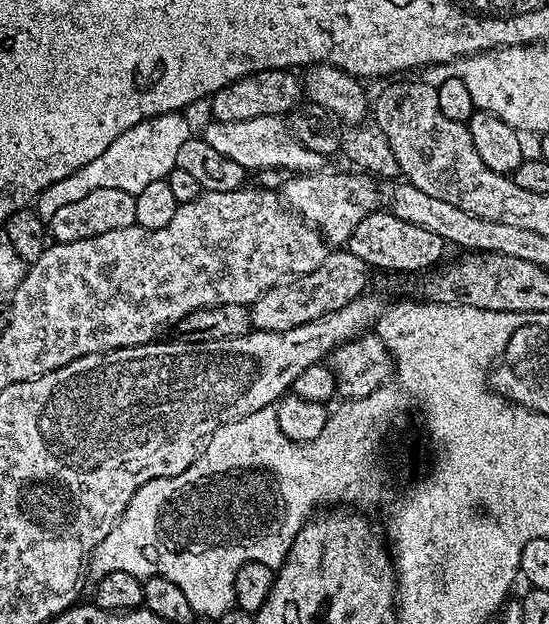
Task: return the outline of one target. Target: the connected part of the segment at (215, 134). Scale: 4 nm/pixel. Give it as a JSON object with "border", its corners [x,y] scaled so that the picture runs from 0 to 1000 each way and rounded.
{"border":[[[463,186],[463,192],[419,192],[417,196],[379,192],[368,210],[368,220],[375,231],[383,231],[383,237],[392,237],[395,244],[404,244],[404,250],[441,263],[448,276],[515,272],[545,282],[581,279],[592,271],[592,248],[546,226],[532,213],[526,197],[510,186]]]}

